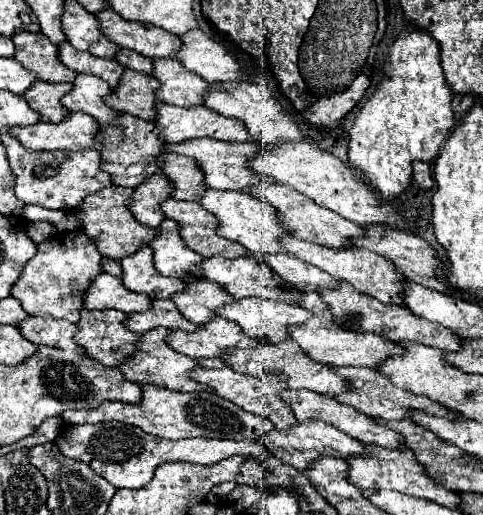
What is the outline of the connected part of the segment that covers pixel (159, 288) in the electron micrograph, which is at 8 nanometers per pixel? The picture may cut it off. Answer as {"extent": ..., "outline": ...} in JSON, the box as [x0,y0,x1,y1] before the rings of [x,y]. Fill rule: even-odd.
{"extent":[121,245,185,299],"outline":[[[145,245],[133,255],[121,259],[123,267],[123,285],[137,293],[149,293],[151,297],[159,295],[159,299],[171,299],[175,293],[185,289],[185,281],[177,277],[161,275],[153,265],[153,249]]]}

